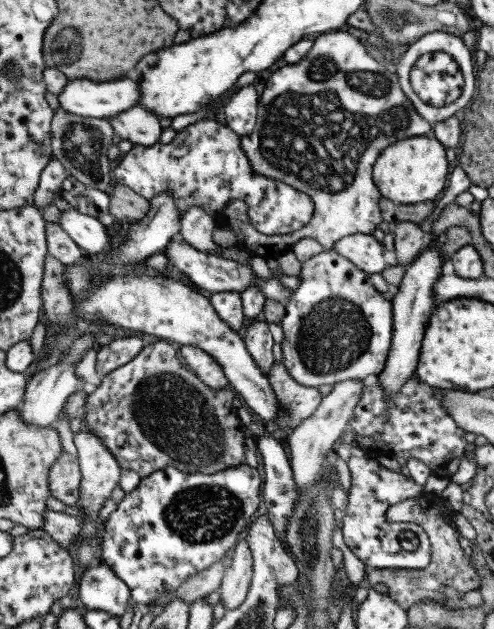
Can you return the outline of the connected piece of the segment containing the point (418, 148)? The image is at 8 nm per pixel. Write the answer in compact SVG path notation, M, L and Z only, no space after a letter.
M430 134L414 136L386 147L372 166L372 179L382 198L404 206L435 201L441 193L449 174L445 148Z

